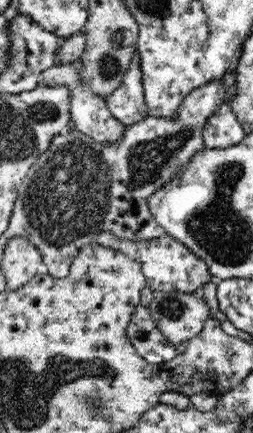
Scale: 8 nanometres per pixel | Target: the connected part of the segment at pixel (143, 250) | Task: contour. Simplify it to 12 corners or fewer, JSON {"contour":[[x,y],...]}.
{"contour":[[172,236],[96,243],[136,261],[152,291],[202,293],[209,266]]}

